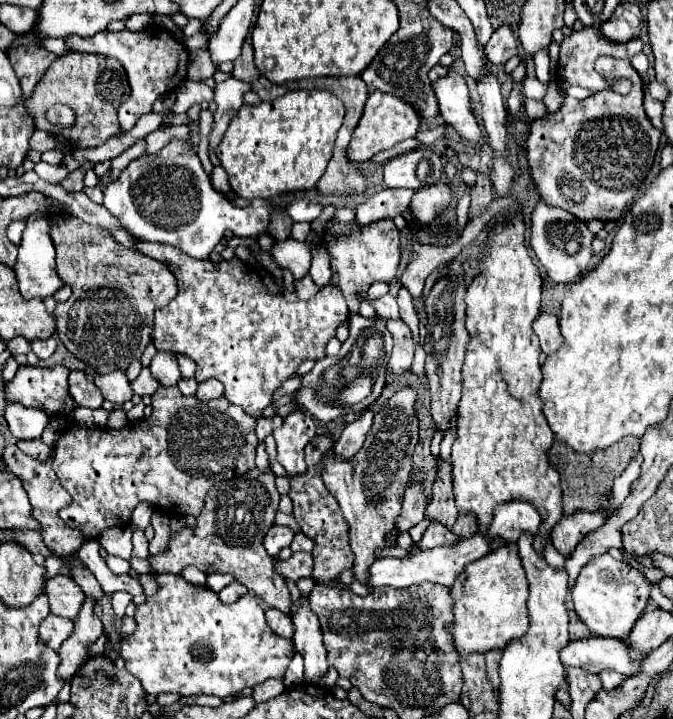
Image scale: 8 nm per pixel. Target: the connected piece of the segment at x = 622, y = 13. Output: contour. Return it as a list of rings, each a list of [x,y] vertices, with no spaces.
[[[621,3],[615,9],[615,15],[611,15],[611,19],[607,19],[607,23],[599,27],[599,33],[613,43],[627,43],[629,39],[639,37],[641,29],[643,13],[639,11],[639,7],[633,3]]]

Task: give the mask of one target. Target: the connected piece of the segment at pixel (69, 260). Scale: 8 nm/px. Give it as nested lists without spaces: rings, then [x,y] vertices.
[[[53,215],[49,227],[57,251],[57,275],[73,289],[73,295],[65,303],[59,303],[55,309],[57,337],[77,359],[93,367],[97,373],[109,373],[115,369],[125,371],[129,363],[137,361],[143,355],[145,347],[151,343],[153,313],[165,307],[177,295],[175,275],[165,263],[159,263],[157,259],[117,243],[111,231],[105,231],[103,227],[91,227],[81,219],[63,219],[61,215]]]

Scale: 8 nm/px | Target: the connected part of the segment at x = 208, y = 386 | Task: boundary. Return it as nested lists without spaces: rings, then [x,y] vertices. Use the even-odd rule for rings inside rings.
[[[207,379],[207,381],[199,383],[199,391],[195,395],[197,395],[197,399],[203,399],[203,401],[223,397],[223,383],[217,379]]]

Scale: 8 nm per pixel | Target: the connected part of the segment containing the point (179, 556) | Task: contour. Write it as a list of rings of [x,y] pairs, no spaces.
[[[251,469],[241,477],[213,485],[205,497],[205,507],[197,517],[197,525],[171,535],[169,551],[151,557],[153,573],[179,573],[187,565],[195,565],[205,575],[229,573],[269,607],[293,615],[291,591],[273,571],[273,561],[263,549],[263,537],[273,527],[279,497],[281,495],[275,489],[275,475],[271,471],[261,473],[259,469]]]

